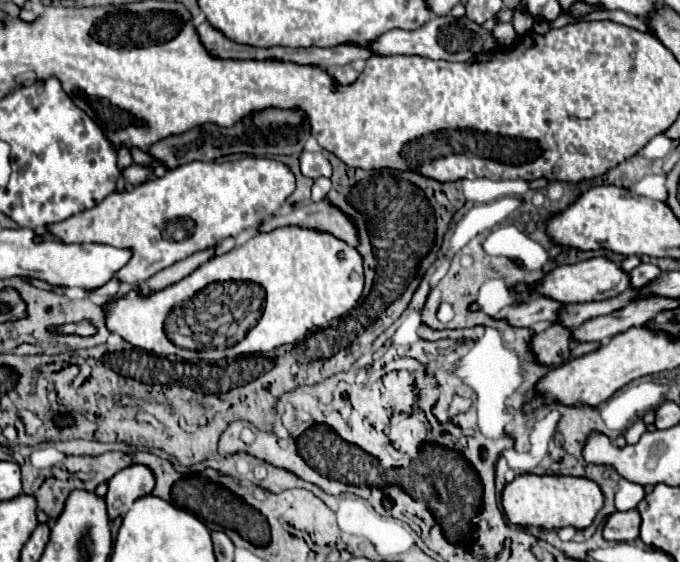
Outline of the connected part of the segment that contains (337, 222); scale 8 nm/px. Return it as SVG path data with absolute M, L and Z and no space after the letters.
M322 199L320 203L310 201L306 205L292 207L286 213L278 213L272 219L266 219L256 231L268 233L288 225L330 233L336 239L342 239L344 243L356 247L356 227L352 227L352 219L348 219L348 215L340 215L340 211L336 211L336 207L332 207L326 199Z

